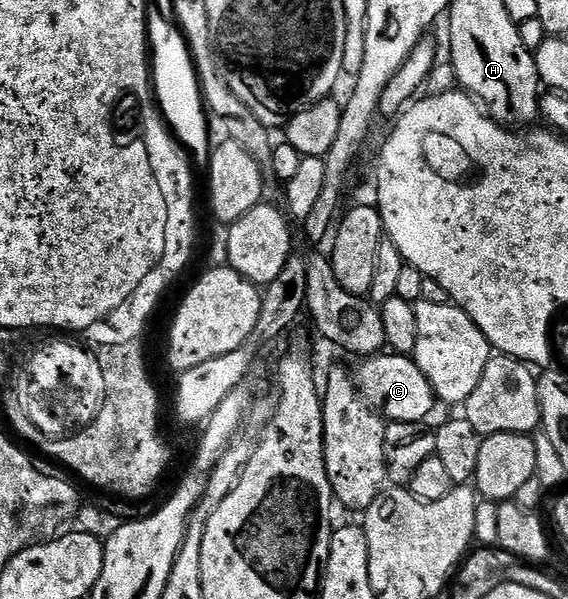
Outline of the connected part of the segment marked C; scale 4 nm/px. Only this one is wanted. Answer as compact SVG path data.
M379 353L365 358L360 365L354 371L356 388L368 402L368 406L385 420L394 423L422 423L438 407L434 389L430 381L426 381L426 373L418 369L415 358L395 353Z

